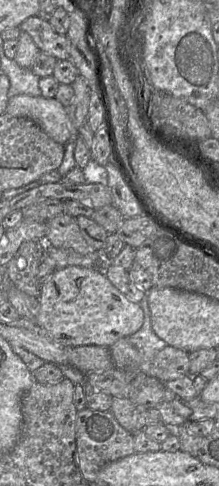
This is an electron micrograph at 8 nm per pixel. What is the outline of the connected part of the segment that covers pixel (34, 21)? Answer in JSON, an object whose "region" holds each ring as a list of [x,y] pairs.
{"region":[[[37,16],[24,20],[18,27],[31,36],[40,52],[57,60],[69,60],[70,42],[66,35],[56,33],[48,21]]]}

